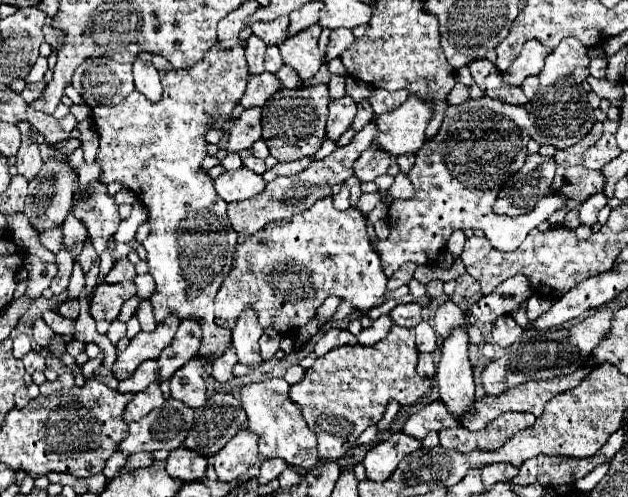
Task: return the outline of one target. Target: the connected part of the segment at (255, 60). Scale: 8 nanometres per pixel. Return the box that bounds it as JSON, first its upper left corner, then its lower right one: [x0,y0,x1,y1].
[246,35,266,73]

